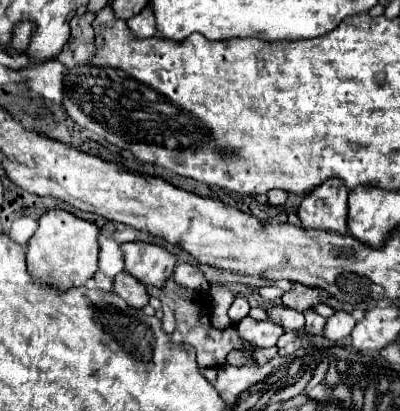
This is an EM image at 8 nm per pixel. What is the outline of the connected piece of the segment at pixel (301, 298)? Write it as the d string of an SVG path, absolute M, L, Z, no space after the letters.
M293 284L291 290L287 290L281 300L287 308L293 308L297 312L305 312L311 310L315 304L319 302L327 302L329 294L323 292L321 288L307 288L303 284Z

